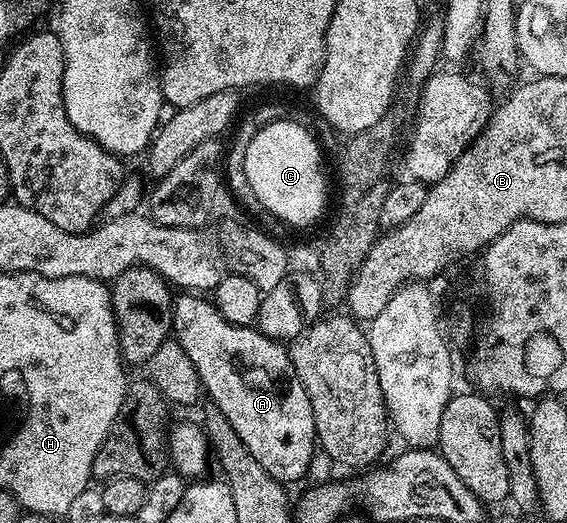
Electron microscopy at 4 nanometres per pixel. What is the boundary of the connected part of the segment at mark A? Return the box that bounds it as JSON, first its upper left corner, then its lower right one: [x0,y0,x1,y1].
[172,294,317,486]

